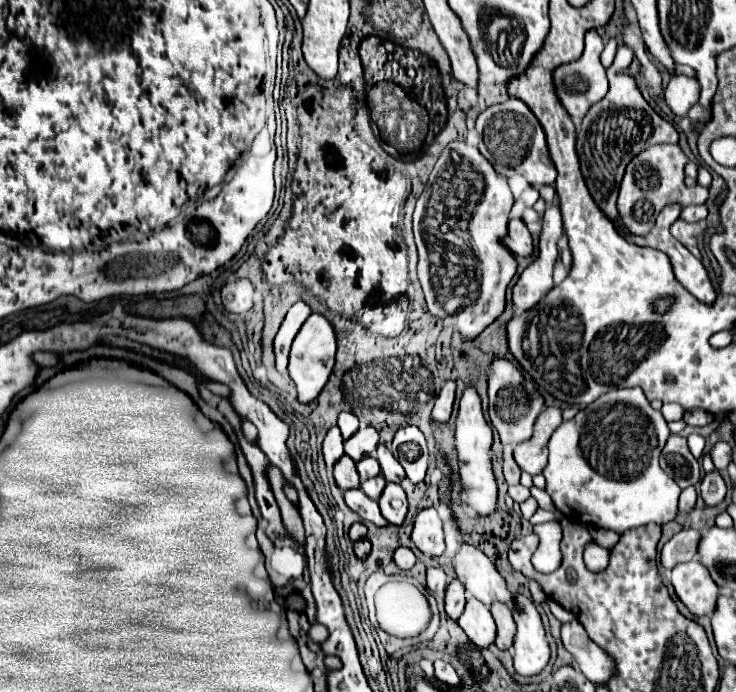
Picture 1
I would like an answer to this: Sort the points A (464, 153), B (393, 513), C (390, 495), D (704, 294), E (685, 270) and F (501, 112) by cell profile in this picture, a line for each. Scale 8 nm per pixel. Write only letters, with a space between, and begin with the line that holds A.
A
B C
D E
F

